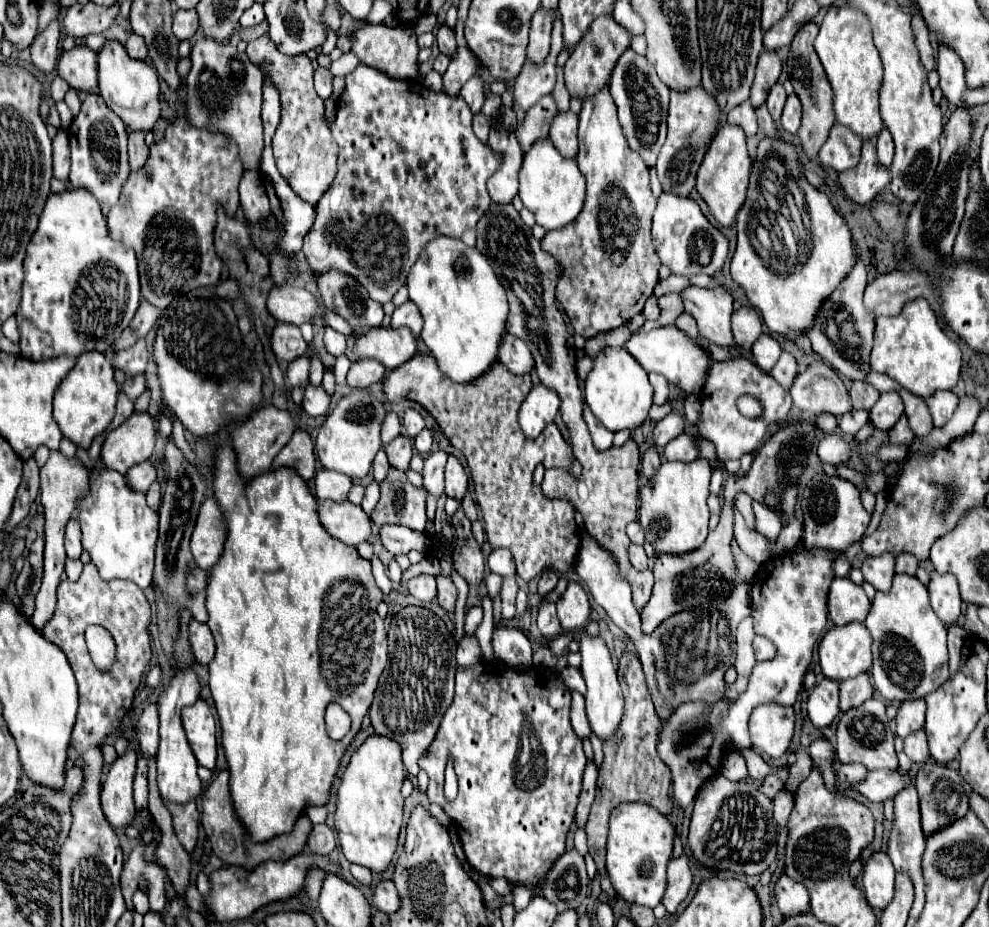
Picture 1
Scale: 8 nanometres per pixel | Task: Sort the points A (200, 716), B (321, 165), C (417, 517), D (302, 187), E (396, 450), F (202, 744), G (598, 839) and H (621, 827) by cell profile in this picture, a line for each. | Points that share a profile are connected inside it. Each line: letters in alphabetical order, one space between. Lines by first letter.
A F
B D
C
E
G
H

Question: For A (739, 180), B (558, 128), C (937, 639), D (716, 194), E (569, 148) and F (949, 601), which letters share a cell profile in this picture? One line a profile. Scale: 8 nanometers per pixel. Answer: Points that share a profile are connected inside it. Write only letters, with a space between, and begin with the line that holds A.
A D
B E
C
F

